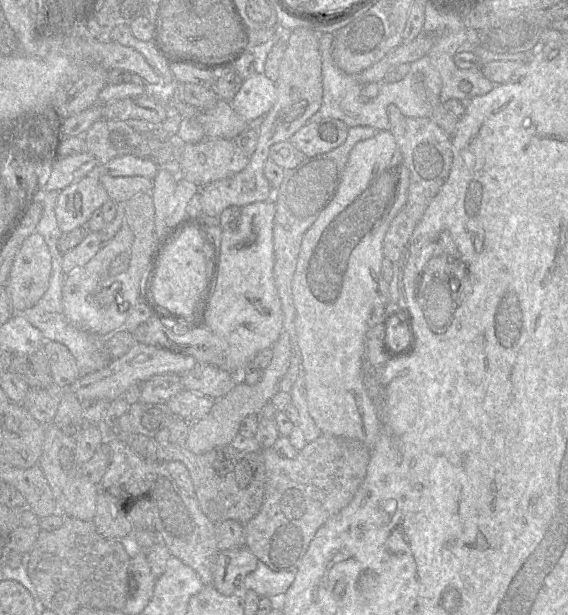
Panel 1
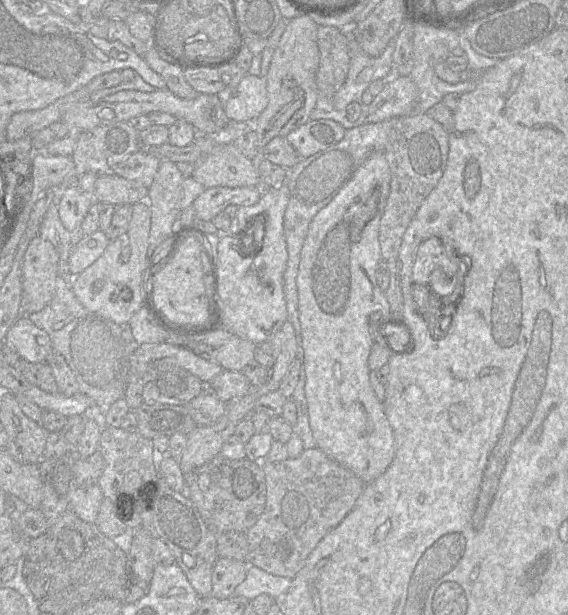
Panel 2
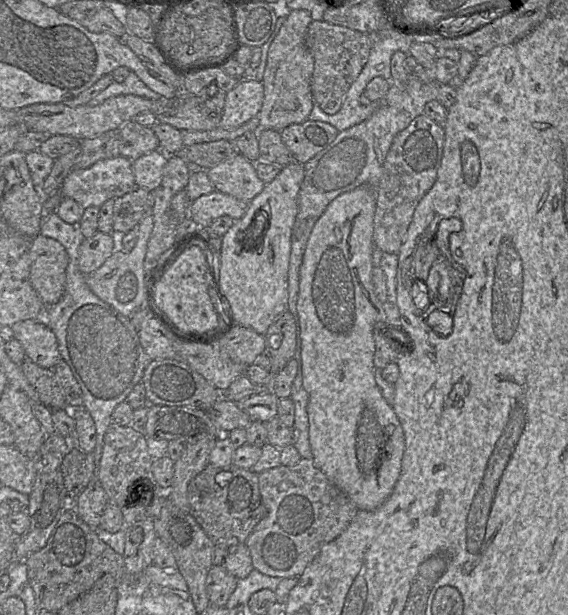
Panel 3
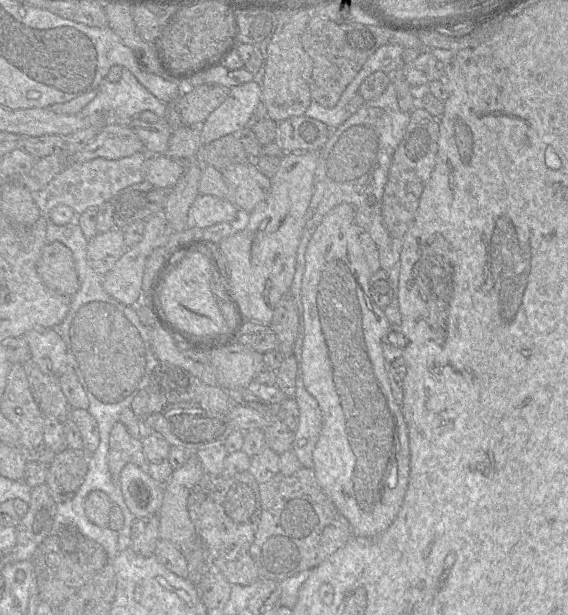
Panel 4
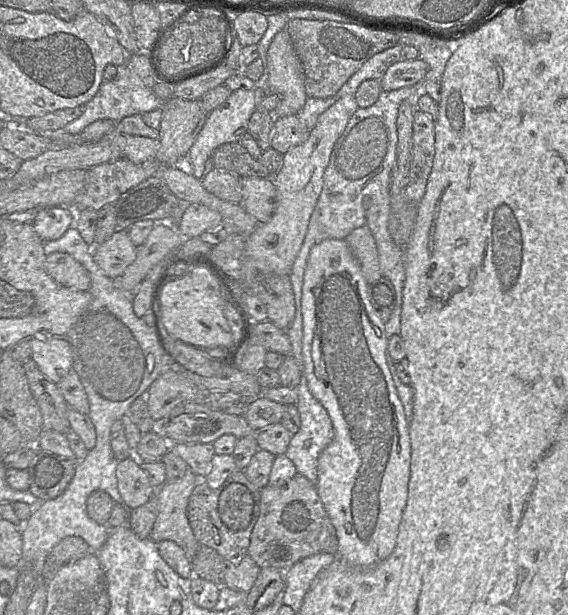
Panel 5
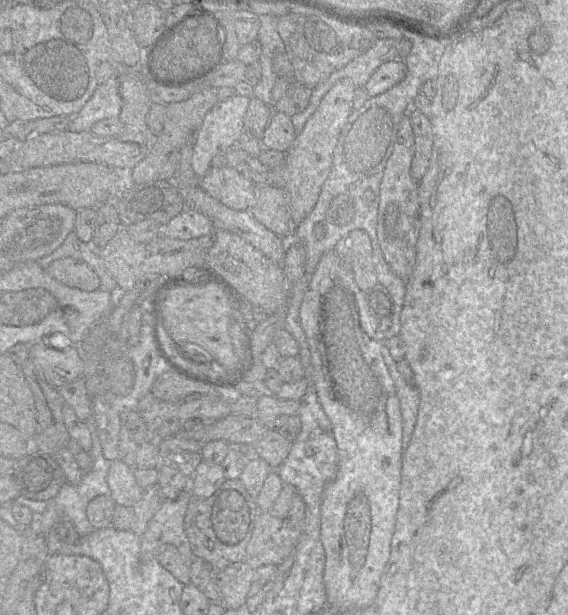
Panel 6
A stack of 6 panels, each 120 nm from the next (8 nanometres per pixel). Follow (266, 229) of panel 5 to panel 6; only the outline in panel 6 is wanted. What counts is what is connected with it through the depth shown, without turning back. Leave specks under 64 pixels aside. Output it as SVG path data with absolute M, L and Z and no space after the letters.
M349 78L339 80L322 98L315 112L306 121L286 152L287 182L283 188L288 196L291 216L298 225L313 209L321 187L331 170L333 152L340 132L353 111L356 86Z

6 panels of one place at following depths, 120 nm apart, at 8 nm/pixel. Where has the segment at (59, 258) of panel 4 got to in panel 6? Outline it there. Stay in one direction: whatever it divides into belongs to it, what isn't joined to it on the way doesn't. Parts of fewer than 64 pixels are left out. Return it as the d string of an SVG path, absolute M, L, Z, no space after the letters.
M64 257L52 261L47 272L60 283L83 291L100 289L100 279L83 260Z

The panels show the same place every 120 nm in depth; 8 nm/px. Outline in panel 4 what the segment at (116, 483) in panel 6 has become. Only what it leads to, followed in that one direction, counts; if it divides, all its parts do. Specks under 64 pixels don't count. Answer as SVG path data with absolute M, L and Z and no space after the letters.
M127 463L121 470L118 485L133 516L158 514L164 490L146 471L136 464Z

